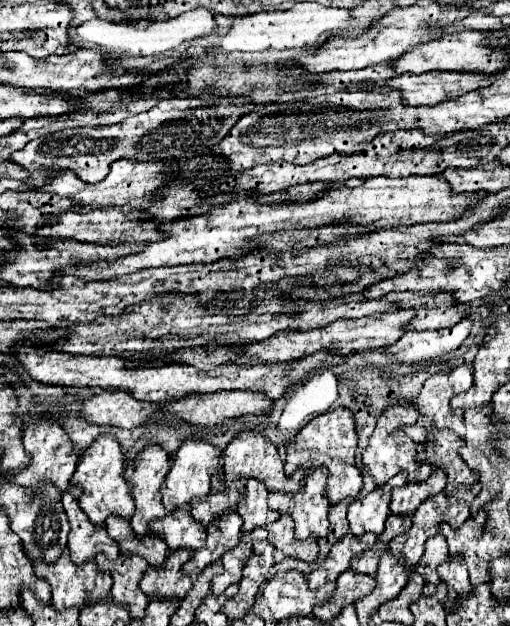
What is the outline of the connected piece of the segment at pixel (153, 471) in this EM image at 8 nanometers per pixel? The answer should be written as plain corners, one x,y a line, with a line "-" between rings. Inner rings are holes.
158,444
146,446
136,458
134,458
134,502
136,512
130,518
130,524
138,536
148,532
148,524
154,518
162,518
166,514
162,506
162,494
160,486
172,468
174,460
172,456

